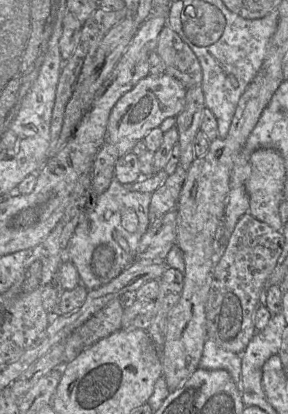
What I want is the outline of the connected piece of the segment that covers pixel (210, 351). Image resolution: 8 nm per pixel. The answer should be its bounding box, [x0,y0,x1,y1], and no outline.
[199,339,241,384]

